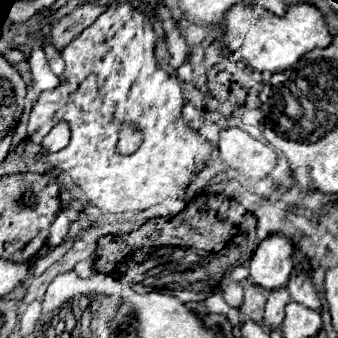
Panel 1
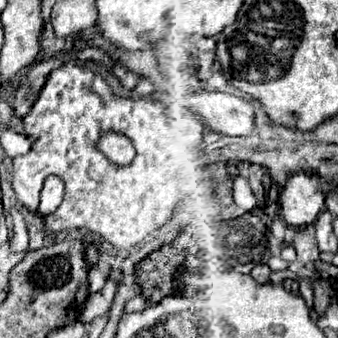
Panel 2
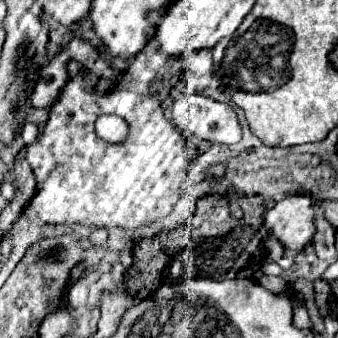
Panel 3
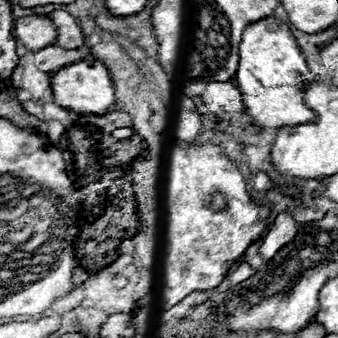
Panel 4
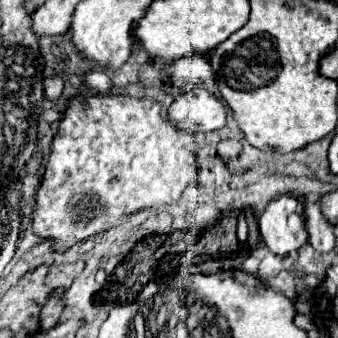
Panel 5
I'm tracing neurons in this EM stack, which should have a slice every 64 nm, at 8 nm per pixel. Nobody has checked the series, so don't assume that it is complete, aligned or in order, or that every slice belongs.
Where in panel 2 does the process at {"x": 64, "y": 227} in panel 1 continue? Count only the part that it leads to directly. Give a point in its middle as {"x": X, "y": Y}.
{"x": 97, "y": 280}

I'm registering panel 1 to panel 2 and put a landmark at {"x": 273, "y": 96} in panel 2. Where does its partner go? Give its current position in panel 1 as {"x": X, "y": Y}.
{"x": 292, "y": 156}

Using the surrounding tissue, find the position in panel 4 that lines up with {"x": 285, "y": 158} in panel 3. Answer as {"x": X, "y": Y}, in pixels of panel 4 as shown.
{"x": 150, "y": 61}

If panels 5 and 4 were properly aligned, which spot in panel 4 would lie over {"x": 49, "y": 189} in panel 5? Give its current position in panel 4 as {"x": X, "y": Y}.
{"x": 179, "y": 290}

